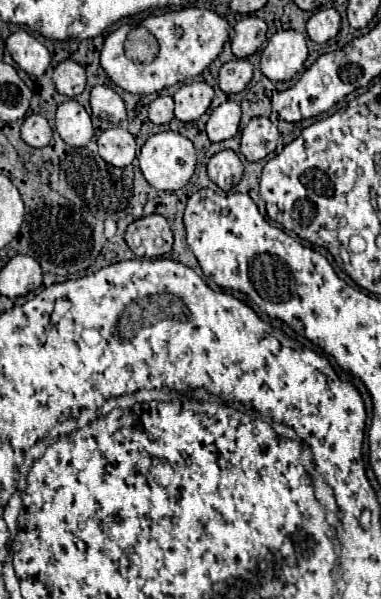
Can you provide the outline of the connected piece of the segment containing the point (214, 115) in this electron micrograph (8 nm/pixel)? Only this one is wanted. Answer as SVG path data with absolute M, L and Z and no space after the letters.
M224 102L210 112L206 122L206 132L212 142L222 142L232 138L238 132L240 122L240 104L238 102Z

